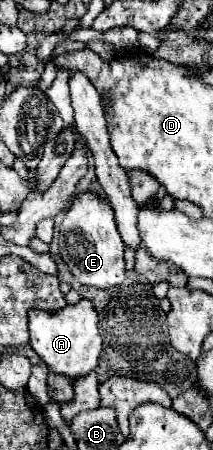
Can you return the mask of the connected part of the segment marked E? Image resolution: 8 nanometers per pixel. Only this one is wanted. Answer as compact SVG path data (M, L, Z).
M96 192L80 194L66 210L64 220L58 228L58 244L62 260L68 264L72 276L80 284L94 288L112 288L126 278L124 242L116 230L112 208L104 200L100 200Z

